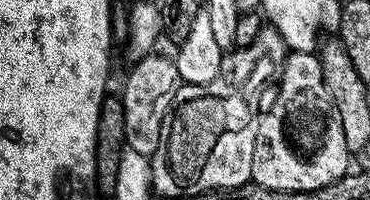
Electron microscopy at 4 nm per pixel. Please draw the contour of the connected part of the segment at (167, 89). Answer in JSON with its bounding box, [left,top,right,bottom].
[121,53,181,156]

